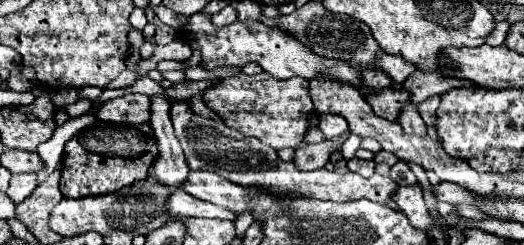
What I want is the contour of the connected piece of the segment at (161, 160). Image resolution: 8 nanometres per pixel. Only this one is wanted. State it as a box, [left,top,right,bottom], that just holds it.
[148,96,190,188]

